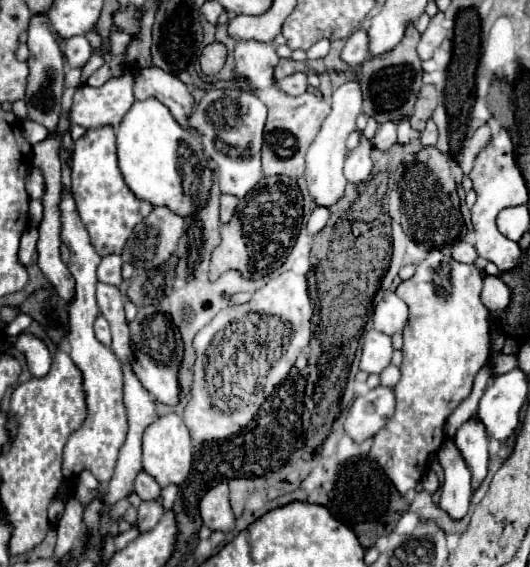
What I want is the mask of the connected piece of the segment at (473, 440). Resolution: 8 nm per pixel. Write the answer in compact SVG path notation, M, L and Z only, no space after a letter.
M475 420L465 422L455 434L455 446L461 452L463 460L467 462L467 468L471 470L471 488L477 490L487 476L487 458L489 458L487 452L489 440L483 434L483 426L479 426L479 422Z

